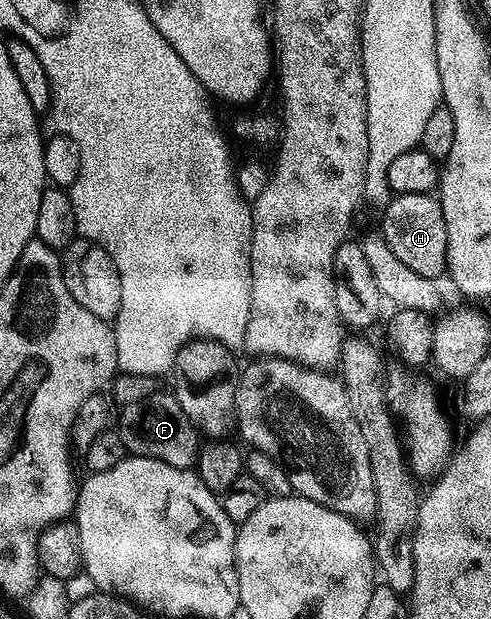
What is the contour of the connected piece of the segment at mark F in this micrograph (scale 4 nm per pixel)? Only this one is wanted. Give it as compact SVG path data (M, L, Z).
M158 394L143 398L143 402L124 405L119 412L119 431L126 453L155 458L167 466L192 469L198 460L199 433L183 414L179 402L171 394Z

